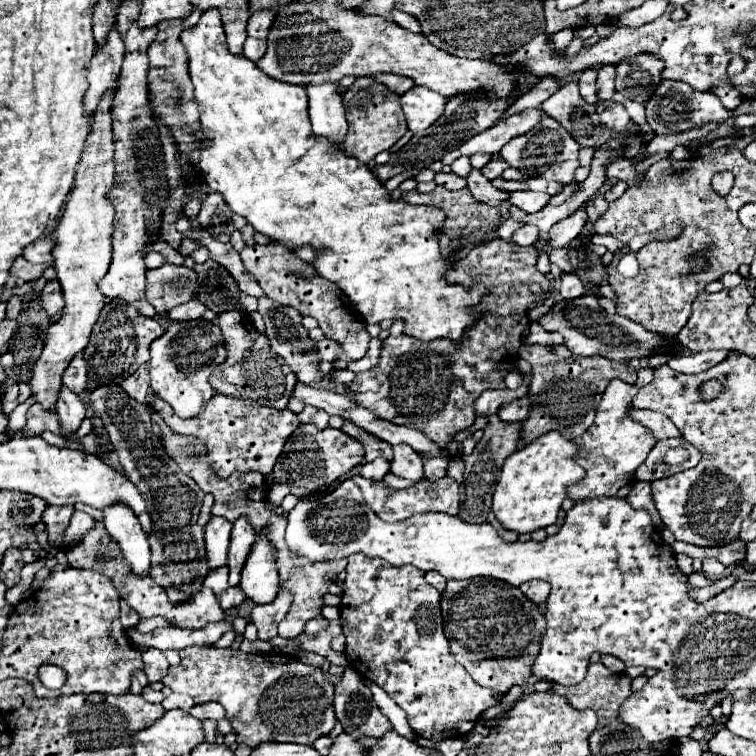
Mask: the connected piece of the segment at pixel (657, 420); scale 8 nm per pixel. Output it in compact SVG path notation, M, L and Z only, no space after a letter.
M632 410L632 418L646 424L654 436L658 440L665 440L670 438L680 438L682 432L672 424L672 420L660 412L652 412L652 410Z

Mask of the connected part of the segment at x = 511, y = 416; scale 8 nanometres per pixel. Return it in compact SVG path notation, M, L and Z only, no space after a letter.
M520 398L518 402L510 402L506 406L502 406L502 410L498 410L498 418L502 422L524 422L528 418L530 412L530 400L528 398Z

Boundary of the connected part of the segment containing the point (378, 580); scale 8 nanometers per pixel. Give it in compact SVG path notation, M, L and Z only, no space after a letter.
M354 554L348 558L348 576L344 580L344 596L340 604L342 630L346 636L346 658L350 666L366 680L378 684L406 714L410 728L428 740L464 738L490 706L498 706L502 696L496 690L478 686L462 664L450 654L444 636L444 620L440 612L440 592L424 580L424 572L414 566L392 566L382 558Z

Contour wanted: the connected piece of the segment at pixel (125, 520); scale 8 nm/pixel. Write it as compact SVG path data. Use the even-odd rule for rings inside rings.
M112 504L104 508L104 524L110 536L122 548L124 560L130 564L132 572L138 576L148 576L150 572L150 544L142 530L138 516L126 504Z

